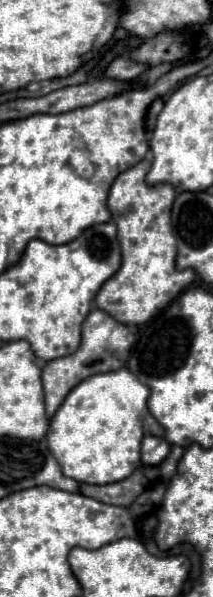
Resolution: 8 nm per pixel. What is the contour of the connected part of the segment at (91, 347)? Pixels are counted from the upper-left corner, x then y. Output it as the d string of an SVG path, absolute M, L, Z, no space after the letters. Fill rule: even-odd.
M95 309L89 313L89 317L83 323L83 341L81 347L67 357L59 357L49 361L43 367L43 391L45 391L45 411L47 411L47 421L51 421L51 417L55 415L57 407L63 403L63 399L67 397L67 393L81 383L83 379L87 379L89 375L95 373L105 373L105 371L115 371L125 367L125 361L129 357L129 351L135 343L135 335L131 333L131 329L127 329L127 325L117 323L111 315L107 315L101 309Z

